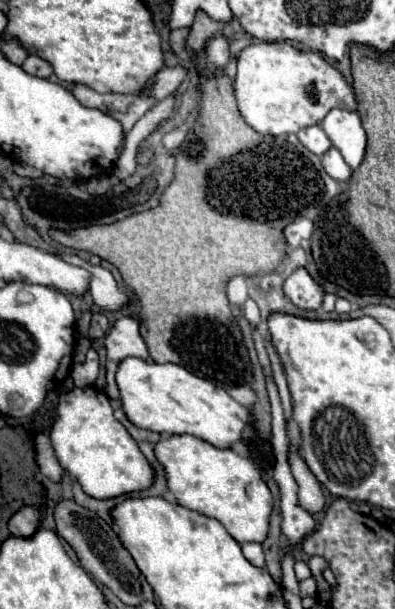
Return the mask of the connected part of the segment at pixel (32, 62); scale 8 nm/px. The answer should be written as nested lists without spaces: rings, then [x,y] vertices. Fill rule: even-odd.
[[[28,56],[26,62],[22,64],[22,68],[28,74],[38,76],[38,78],[50,78],[50,74],[52,74],[52,66],[46,60],[40,60],[38,56]]]

